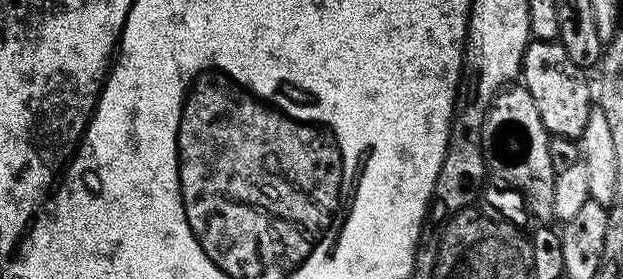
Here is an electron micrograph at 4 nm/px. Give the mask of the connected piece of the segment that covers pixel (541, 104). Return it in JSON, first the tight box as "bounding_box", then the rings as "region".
{"bounding_box":[520,39,594,140],"region":[[[532,39],[524,54],[520,73],[522,85],[530,97],[534,97],[534,105],[538,105],[538,114],[542,116],[542,125],[546,125],[549,136],[579,140],[594,110],[594,87],[588,84],[584,76],[587,74],[578,65],[574,65],[570,57],[566,57],[566,49],[562,49],[559,41]]]}

